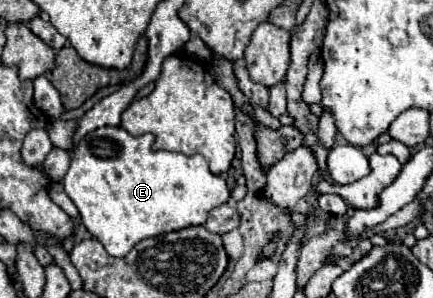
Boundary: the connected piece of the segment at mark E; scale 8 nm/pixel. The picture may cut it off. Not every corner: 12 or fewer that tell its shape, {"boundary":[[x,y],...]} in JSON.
{"boundary":[[98,127],[62,179],[112,257],[230,199],[202,155]]}

